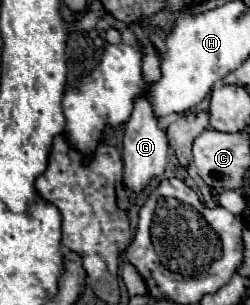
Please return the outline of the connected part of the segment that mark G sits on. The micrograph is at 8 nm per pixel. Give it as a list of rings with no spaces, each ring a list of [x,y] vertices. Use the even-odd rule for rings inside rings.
[[[138,99],[132,111],[130,121],[124,127],[124,151],[122,151],[122,159],[124,159],[124,187],[130,193],[140,193],[144,191],[150,181],[158,175],[164,173],[166,169],[166,153],[168,153],[168,139],[166,133],[160,129],[160,121],[156,119],[152,105],[148,99]]]

